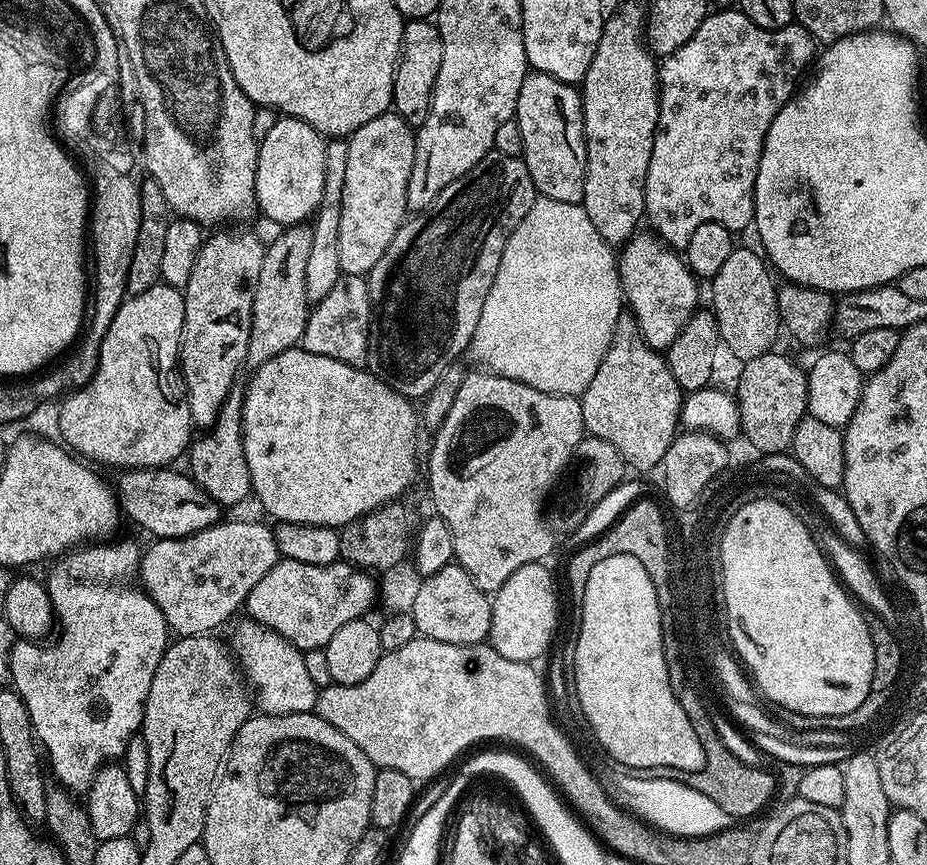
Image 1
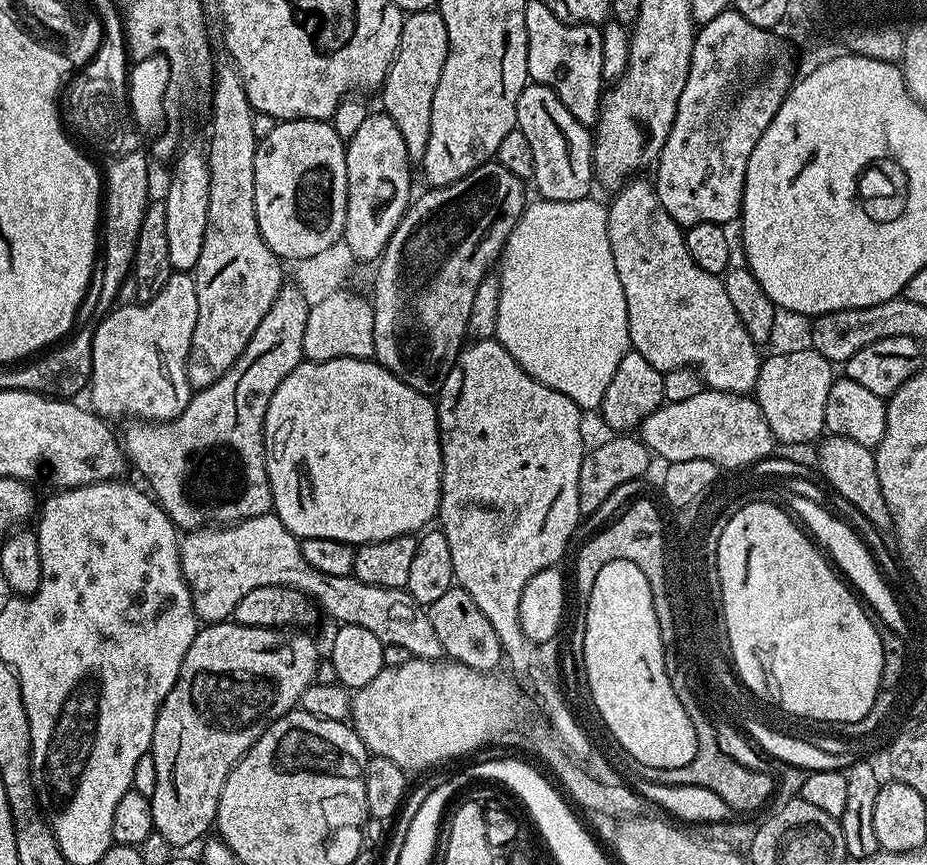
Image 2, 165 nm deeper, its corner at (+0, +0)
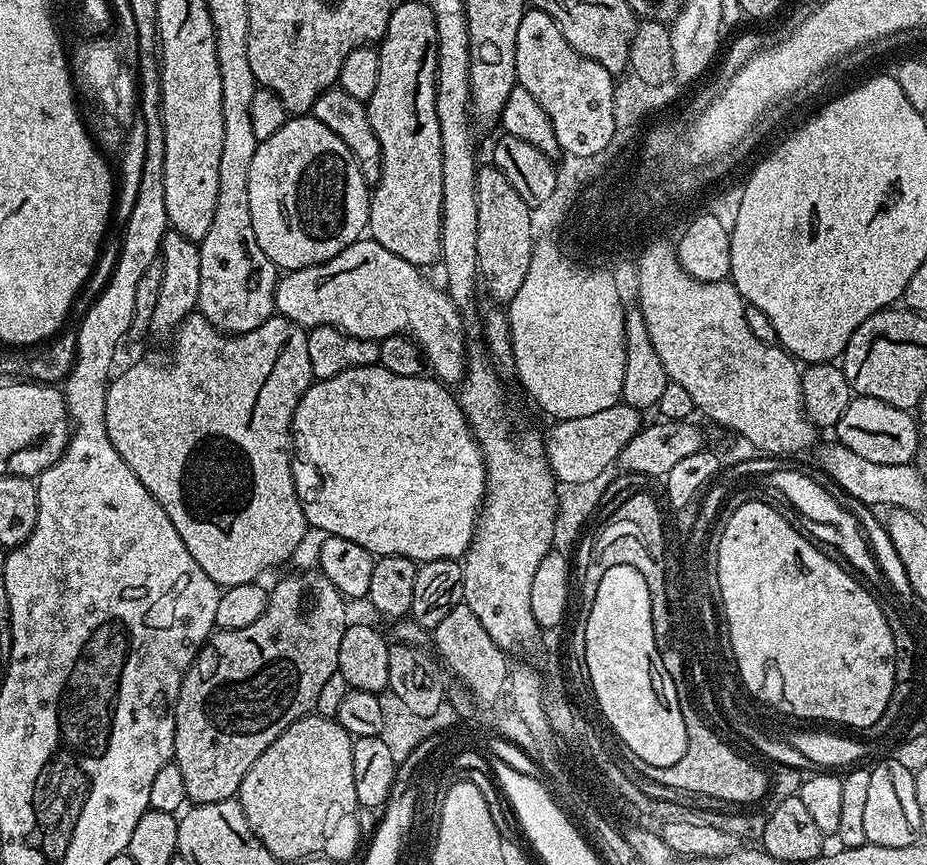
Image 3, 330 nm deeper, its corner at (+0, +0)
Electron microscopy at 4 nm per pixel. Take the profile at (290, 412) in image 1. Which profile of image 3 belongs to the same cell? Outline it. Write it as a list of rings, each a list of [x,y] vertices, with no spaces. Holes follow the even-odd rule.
[[[379,363],[371,364],[370,366],[362,366],[361,368],[342,370],[342,374],[334,374],[334,378],[316,380],[306,390],[306,394],[302,394],[302,398],[294,410],[294,418],[292,419],[292,447],[294,449],[292,458],[292,477],[294,478],[296,493],[300,499],[300,505],[304,511],[304,517],[306,517],[309,525],[311,525],[315,531],[317,528],[317,530],[320,531],[320,534],[337,536],[338,538],[350,538],[350,542],[358,542],[358,546],[366,546],[366,550],[370,550],[373,556],[377,558],[382,556],[405,556],[406,558],[410,558],[417,562],[423,562],[425,560],[460,560],[464,553],[468,551],[468,547],[472,541],[472,535],[476,529],[476,518],[480,515],[480,506],[484,502],[484,490],[486,487],[484,482],[484,459],[480,453],[478,442],[472,436],[472,428],[468,425],[468,420],[462,414],[459,399],[454,395],[453,389],[445,386],[436,378],[427,380],[426,376],[427,375],[424,374],[419,376],[403,376],[402,374],[394,374],[390,370],[386,370]]]

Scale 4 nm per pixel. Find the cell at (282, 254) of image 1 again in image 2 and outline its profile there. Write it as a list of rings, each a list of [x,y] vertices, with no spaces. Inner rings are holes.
[[[292,282],[285,283],[274,298],[274,306],[266,310],[266,318],[254,330],[254,338],[242,350],[242,354],[210,386],[199,389],[189,399],[188,405],[172,420],[149,422],[133,419],[122,432],[124,455],[148,479],[147,487],[164,513],[180,530],[195,530],[209,526],[237,524],[240,520],[267,516],[272,512],[270,478],[266,474],[266,450],[264,449],[264,419],[266,406],[274,398],[274,390],[304,360],[302,338],[306,338],[308,304],[302,292]]]

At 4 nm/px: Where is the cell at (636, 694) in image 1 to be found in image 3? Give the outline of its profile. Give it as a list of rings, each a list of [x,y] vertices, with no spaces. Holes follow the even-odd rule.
[[[625,564],[619,570],[613,570],[612,580],[604,580],[604,596],[596,596],[596,615],[585,625],[582,638],[586,680],[590,692],[602,705],[602,713],[612,724],[617,724],[617,732],[628,740],[631,747],[641,751],[640,756],[665,766],[674,766],[674,762],[686,754],[688,739],[687,725],[682,720],[682,710],[678,702],[678,690],[666,674],[666,666],[662,666],[662,658],[658,654],[658,646],[654,642],[654,626],[652,625],[652,609],[647,604],[644,580],[641,575],[629,570]]]

